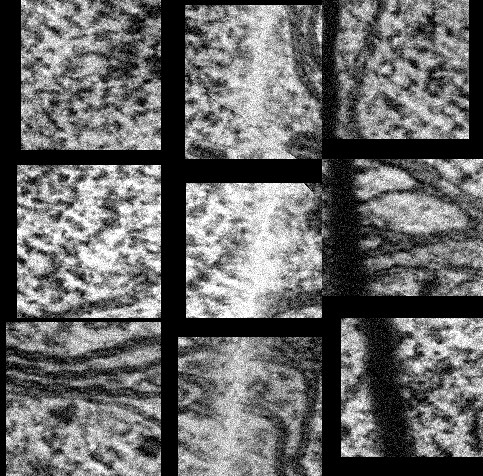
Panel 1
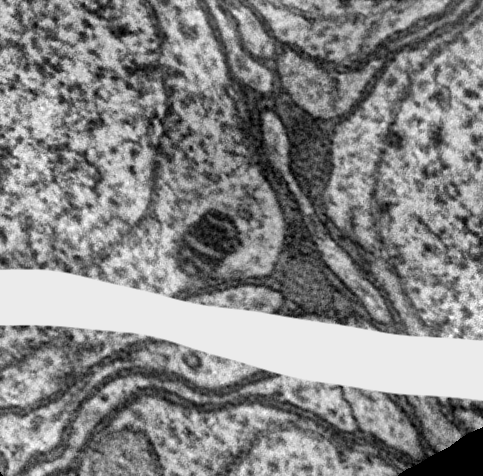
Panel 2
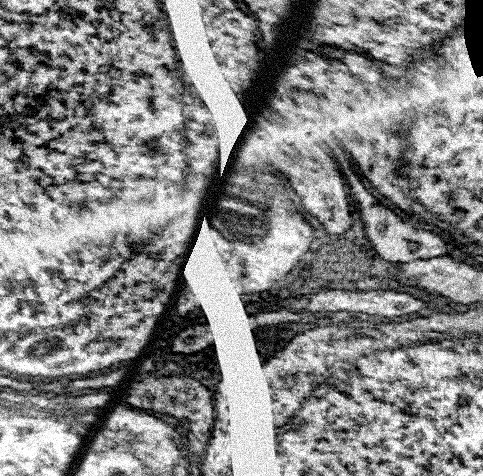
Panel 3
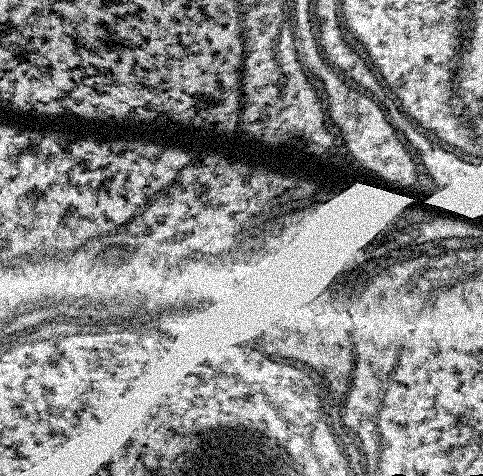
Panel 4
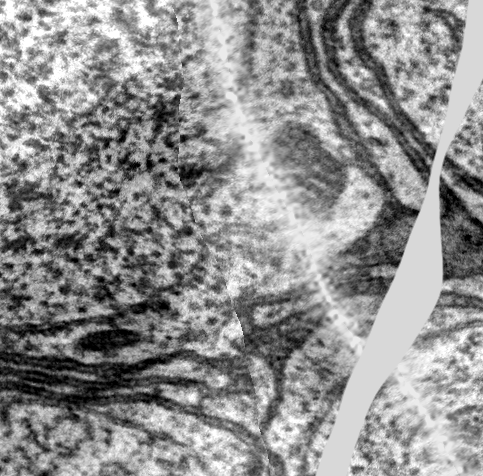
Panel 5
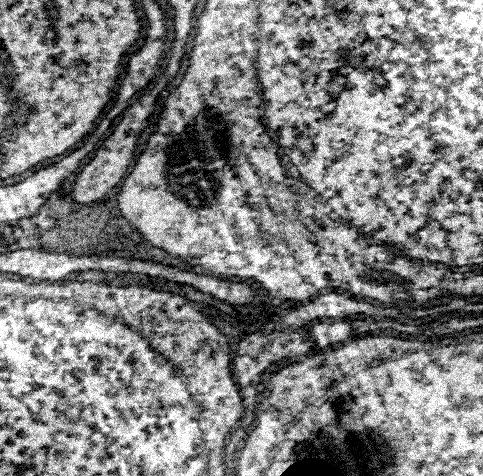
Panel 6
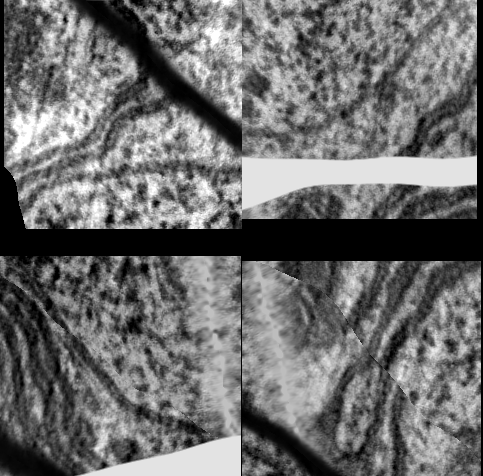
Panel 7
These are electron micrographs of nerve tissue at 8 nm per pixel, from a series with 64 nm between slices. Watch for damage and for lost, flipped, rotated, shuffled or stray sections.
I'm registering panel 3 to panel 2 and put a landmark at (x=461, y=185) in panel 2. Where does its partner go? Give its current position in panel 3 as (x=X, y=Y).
(x=380, y=452)

